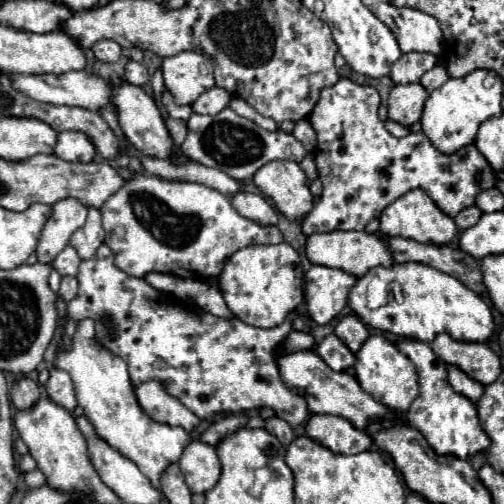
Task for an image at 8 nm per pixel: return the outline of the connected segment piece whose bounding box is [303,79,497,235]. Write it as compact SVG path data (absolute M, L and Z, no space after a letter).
M339 79L333 87L321 89L321 97L317 105L313 107L311 115L307 117L317 133L317 149L315 149L315 163L319 171L319 179L323 183L321 201L315 205L315 209L303 219L303 233L331 233L331 231L361 231L371 219L379 217L381 211L405 195L411 189L423 189L427 195L437 203L437 207L449 215L455 217L461 209L475 203L475 197L495 187L493 169L489 167L487 159L477 151L475 145L467 145L451 155L445 155L437 151L429 139L425 139L423 133L409 133L401 139L393 137L381 119L377 117L379 107L379 93L371 85L357 85L351 79Z

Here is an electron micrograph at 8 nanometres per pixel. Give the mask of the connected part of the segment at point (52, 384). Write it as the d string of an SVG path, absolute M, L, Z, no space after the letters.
M53 367L49 371L49 381L45 383L45 391L47 395L61 407L65 407L69 413L73 413L73 409L77 407L77 399L75 399L75 389L73 389L73 381L69 377L67 371Z

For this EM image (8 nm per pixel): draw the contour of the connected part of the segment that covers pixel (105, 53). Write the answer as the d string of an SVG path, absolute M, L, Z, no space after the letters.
M99 41L93 45L93 53L99 61L107 61L107 63L115 63L119 61L121 55L121 47L115 41Z

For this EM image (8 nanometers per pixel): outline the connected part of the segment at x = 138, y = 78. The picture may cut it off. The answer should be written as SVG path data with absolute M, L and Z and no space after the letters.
M129 61L125 65L125 79L131 83L131 85L145 85L149 81L149 73L145 69L143 63L135 63L135 61Z

